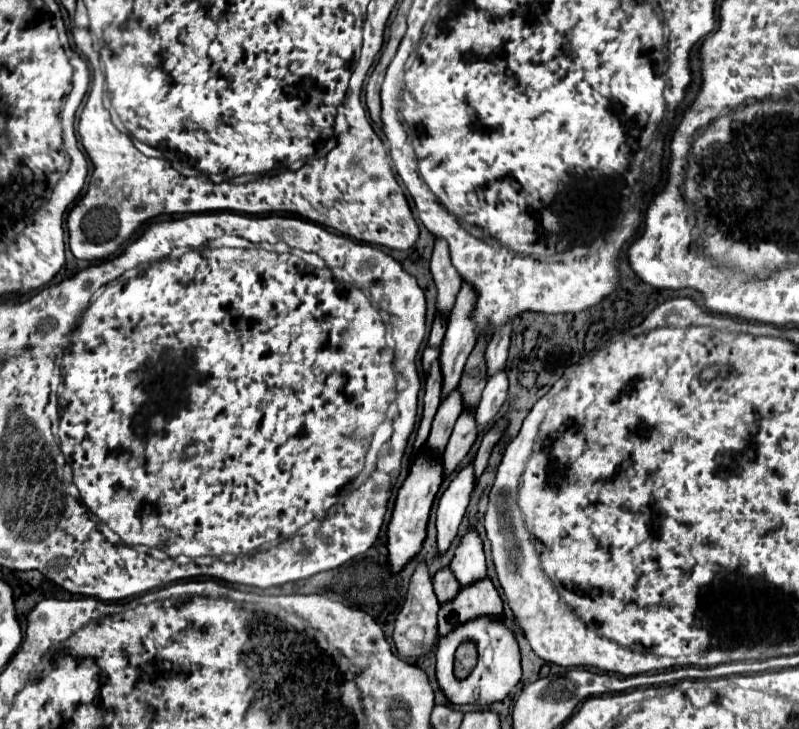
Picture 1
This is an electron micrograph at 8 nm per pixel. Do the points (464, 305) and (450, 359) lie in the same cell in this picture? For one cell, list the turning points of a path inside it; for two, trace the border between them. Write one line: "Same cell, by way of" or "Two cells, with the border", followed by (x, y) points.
Same cell, by way of (457, 332)

